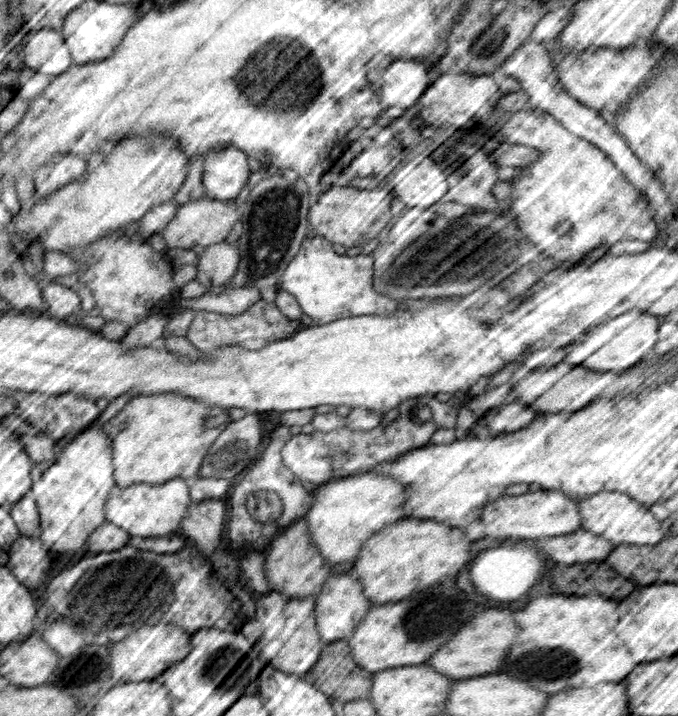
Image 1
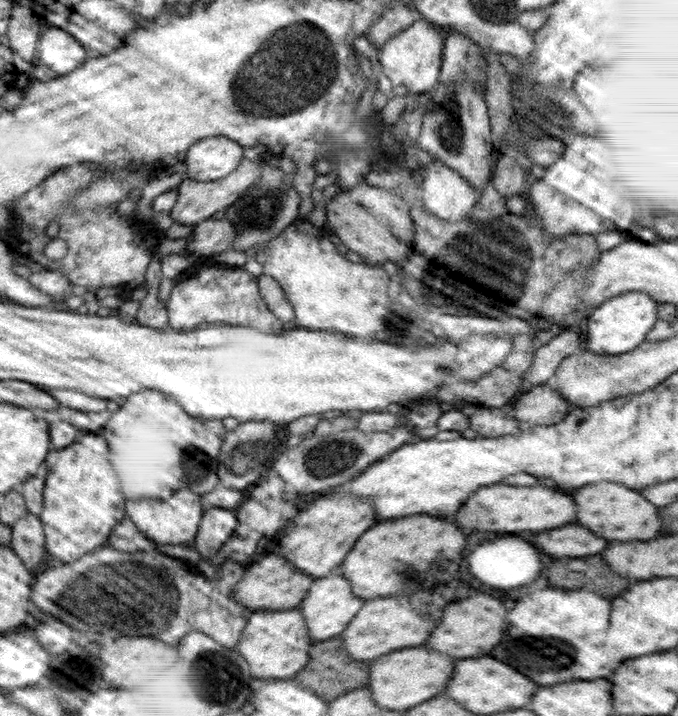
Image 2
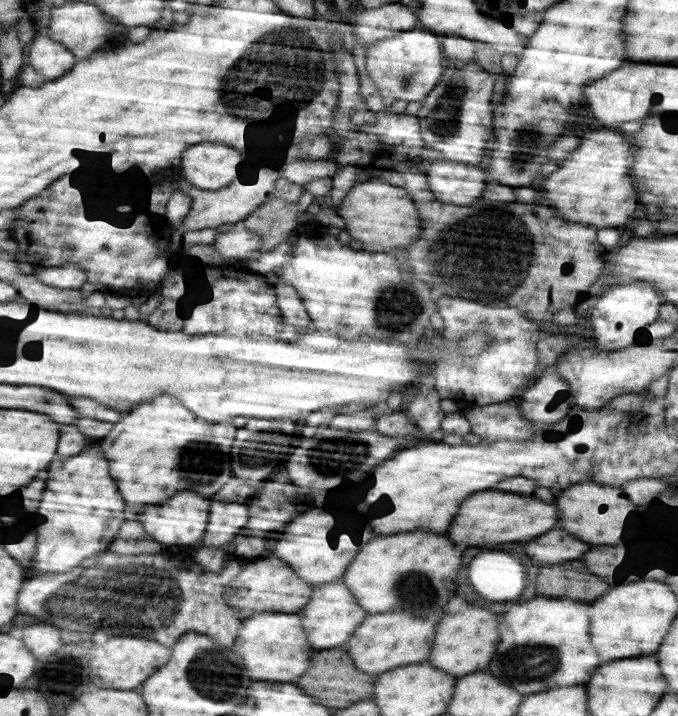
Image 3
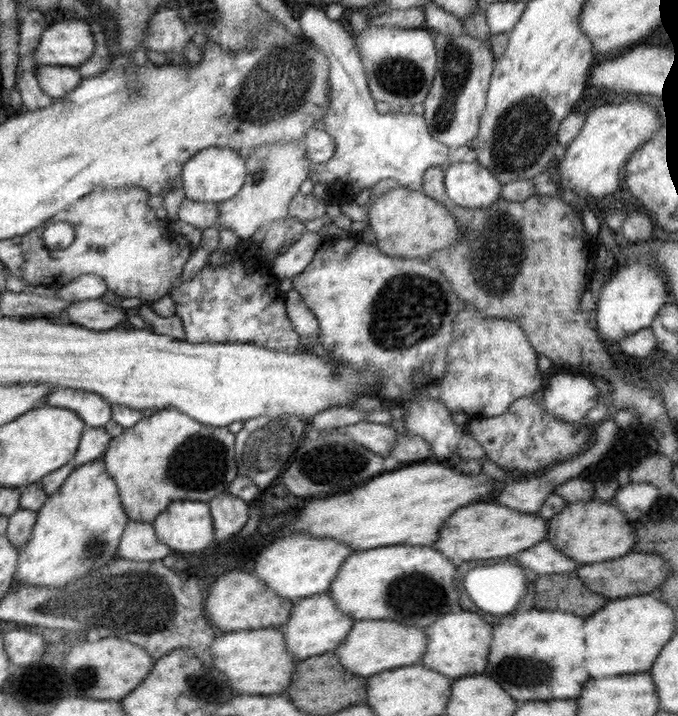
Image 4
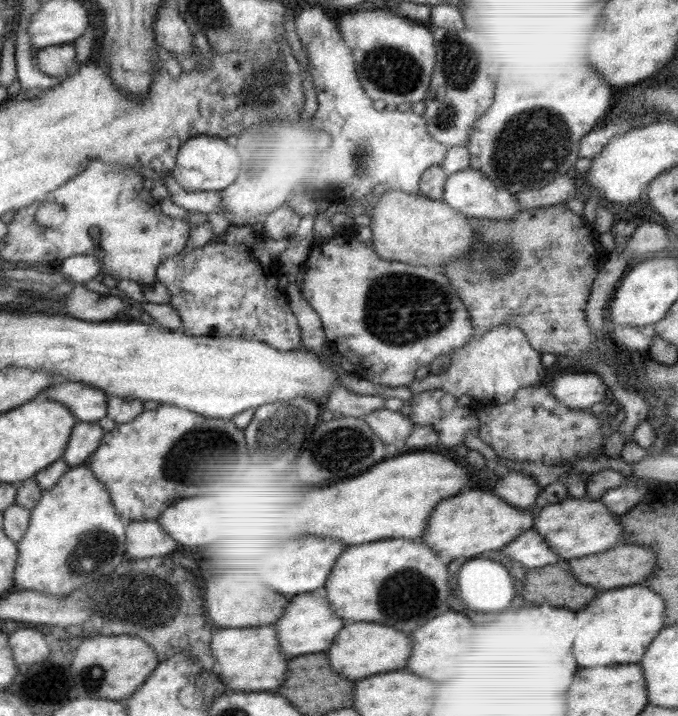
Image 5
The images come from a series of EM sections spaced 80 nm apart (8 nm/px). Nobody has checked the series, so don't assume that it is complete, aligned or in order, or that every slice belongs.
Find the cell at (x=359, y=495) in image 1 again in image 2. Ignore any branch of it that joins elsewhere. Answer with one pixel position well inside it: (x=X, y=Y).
(x=318, y=540)

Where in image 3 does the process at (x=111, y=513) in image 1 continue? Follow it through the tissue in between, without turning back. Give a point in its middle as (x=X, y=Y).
(x=182, y=521)

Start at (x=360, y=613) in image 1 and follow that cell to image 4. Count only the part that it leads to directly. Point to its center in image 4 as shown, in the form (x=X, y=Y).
(x=316, y=628)

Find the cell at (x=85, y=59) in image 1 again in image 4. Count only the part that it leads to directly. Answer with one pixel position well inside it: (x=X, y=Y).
(x=69, y=44)

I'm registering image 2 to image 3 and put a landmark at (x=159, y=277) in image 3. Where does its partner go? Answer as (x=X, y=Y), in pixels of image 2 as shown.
(x=144, y=272)

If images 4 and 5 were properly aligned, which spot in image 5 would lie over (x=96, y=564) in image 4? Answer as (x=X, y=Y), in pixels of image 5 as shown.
(x=97, y=563)

